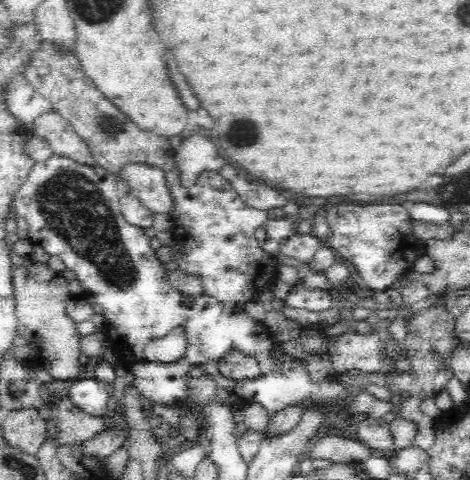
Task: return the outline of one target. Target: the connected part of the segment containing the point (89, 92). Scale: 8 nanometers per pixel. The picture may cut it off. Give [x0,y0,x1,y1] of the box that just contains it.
[24,44,175,177]

